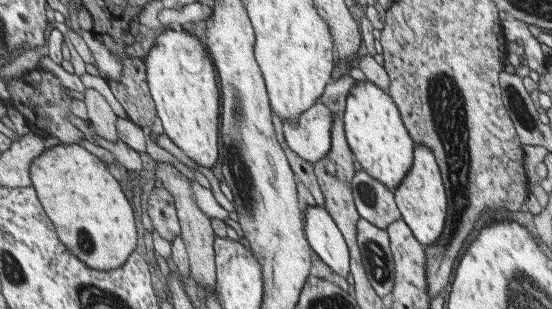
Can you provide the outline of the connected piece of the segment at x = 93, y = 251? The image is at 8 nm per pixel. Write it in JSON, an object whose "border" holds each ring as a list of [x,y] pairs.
{"border":[[[58,143],[52,148],[46,149],[40,157],[35,159],[31,170],[33,187],[44,205],[49,219],[53,221],[61,241],[89,267],[101,271],[114,270],[127,263],[133,251],[139,243],[139,231],[137,231],[137,219],[135,209],[129,203],[123,187],[113,177],[105,161],[101,161],[97,155],[87,151],[78,144]]]}

